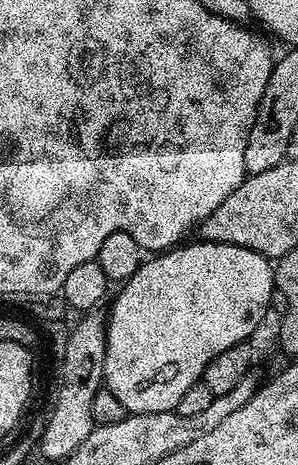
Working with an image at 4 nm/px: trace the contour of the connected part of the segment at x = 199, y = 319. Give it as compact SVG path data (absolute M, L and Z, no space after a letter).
M200 241L195 243L196 245L188 244L181 244L179 247L173 247L148 259L152 261L145 260L138 267L138 271L134 271L132 278L119 286L120 294L117 295L116 302L112 305L112 310L107 310L106 324L108 334L106 335L106 347L104 348L103 384L112 392L114 399L118 399L118 403L129 414L173 412L178 399L182 399L182 394L188 388L194 387L197 381L203 378L206 371L206 363L210 363L210 359L214 359L214 355L219 355L220 352L226 351L226 347L245 344L249 340L248 336L263 323L264 316L269 316L274 288L274 265L269 258L258 255L246 247L234 247L233 245L223 245L213 241Z

